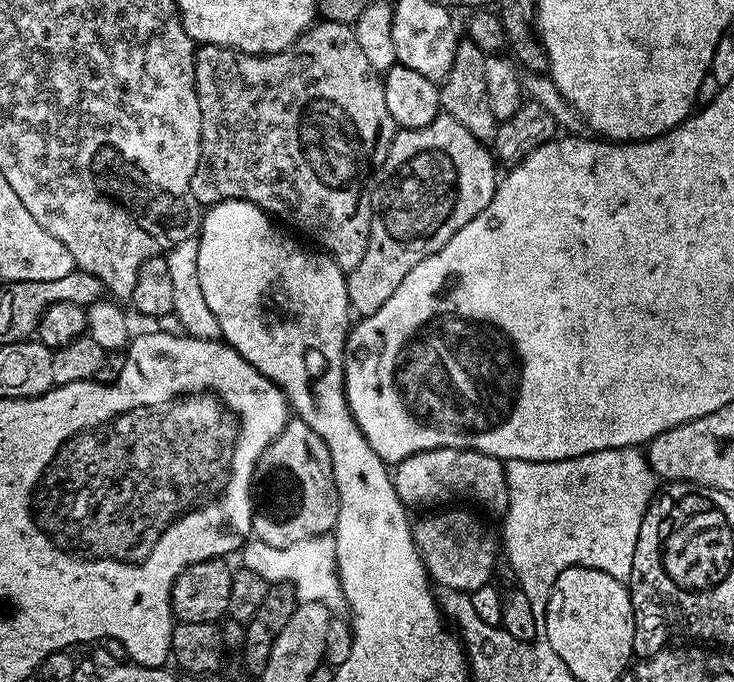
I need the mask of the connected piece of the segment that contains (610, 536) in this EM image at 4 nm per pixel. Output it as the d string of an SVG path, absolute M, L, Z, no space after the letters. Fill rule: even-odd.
M639 447L635 448L611 448L601 452L591 452L585 456L579 456L573 460L547 460L546 462L534 462L533 460L510 460L505 463L504 473L508 483L508 511L503 513L504 540L502 536L502 552L508 555L512 568L516 571L515 583L530 600L533 610L537 614L544 614L547 610L548 596L555 586L555 580L567 568L582 567L593 568L612 575L615 579L626 582L632 573L634 566L634 546L638 546L638 530L642 526L642 518L650 506L652 497L658 491L658 477L652 473L648 464L647 455Z

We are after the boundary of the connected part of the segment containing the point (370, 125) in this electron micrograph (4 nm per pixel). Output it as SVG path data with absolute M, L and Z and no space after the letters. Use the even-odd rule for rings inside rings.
M329 20L313 23L308 31L303 32L296 39L296 43L281 52L272 52L269 56L253 56L250 52L223 48L220 44L201 44L196 50L196 93L202 110L202 138L200 161L192 179L192 193L198 203L201 206L211 206L221 204L223 200L250 202L277 221L289 220L298 231L313 236L321 244L319 247L331 256L332 261L343 272L346 274L352 272L354 266L362 262L362 254L366 254L366 246L370 238L373 184L380 168L386 162L392 139L398 131L394 118L390 118L390 110L386 110L386 94L381 73L376 72L374 66L370 66L365 51L358 44L355 27Z

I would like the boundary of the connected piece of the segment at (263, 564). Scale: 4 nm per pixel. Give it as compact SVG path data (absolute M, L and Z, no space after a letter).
M329 533L302 539L286 547L274 547L258 539L247 541L241 551L243 567L258 574L268 583L288 583L301 603L316 601L327 606L329 613L344 616L349 613L348 603L337 574L337 544Z

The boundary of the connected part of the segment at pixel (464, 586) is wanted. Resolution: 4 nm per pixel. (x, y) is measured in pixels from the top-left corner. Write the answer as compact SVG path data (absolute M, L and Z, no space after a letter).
M450 508L442 514L428 514L412 527L412 537L416 549L427 567L429 579L435 585L442 585L447 591L465 594L484 587L490 580L496 566L496 552L499 553L498 540L490 529L486 528L476 517L464 508Z

